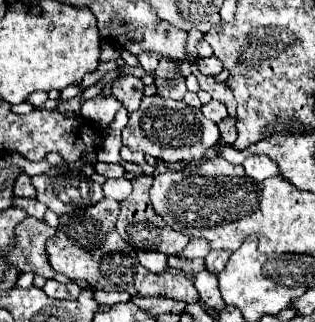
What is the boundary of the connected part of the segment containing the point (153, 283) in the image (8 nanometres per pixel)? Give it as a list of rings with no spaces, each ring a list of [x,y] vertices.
[[[103,198],[91,208],[75,210],[75,214],[63,214],[59,218],[57,234],[47,240],[51,268],[65,274],[69,280],[87,280],[95,290],[125,290],[131,296],[165,296],[183,300],[187,304],[201,302],[193,282],[183,272],[167,270],[153,274],[139,264],[131,244],[127,244],[115,230],[117,214],[119,204],[111,198]]]

